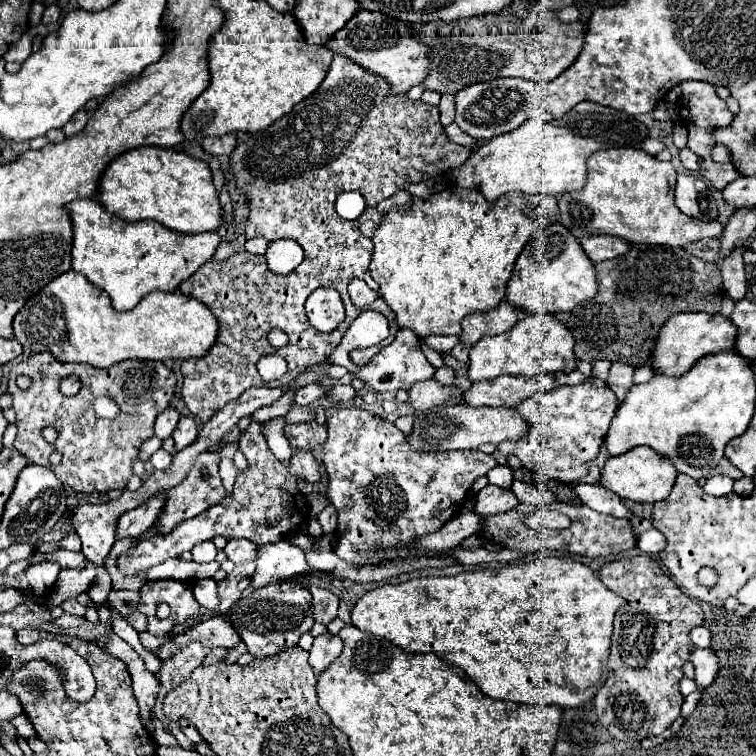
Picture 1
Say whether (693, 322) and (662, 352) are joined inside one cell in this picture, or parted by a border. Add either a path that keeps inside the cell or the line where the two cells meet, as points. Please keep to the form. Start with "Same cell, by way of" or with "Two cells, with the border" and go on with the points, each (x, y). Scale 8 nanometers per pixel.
Same cell, by way of (672, 332)

